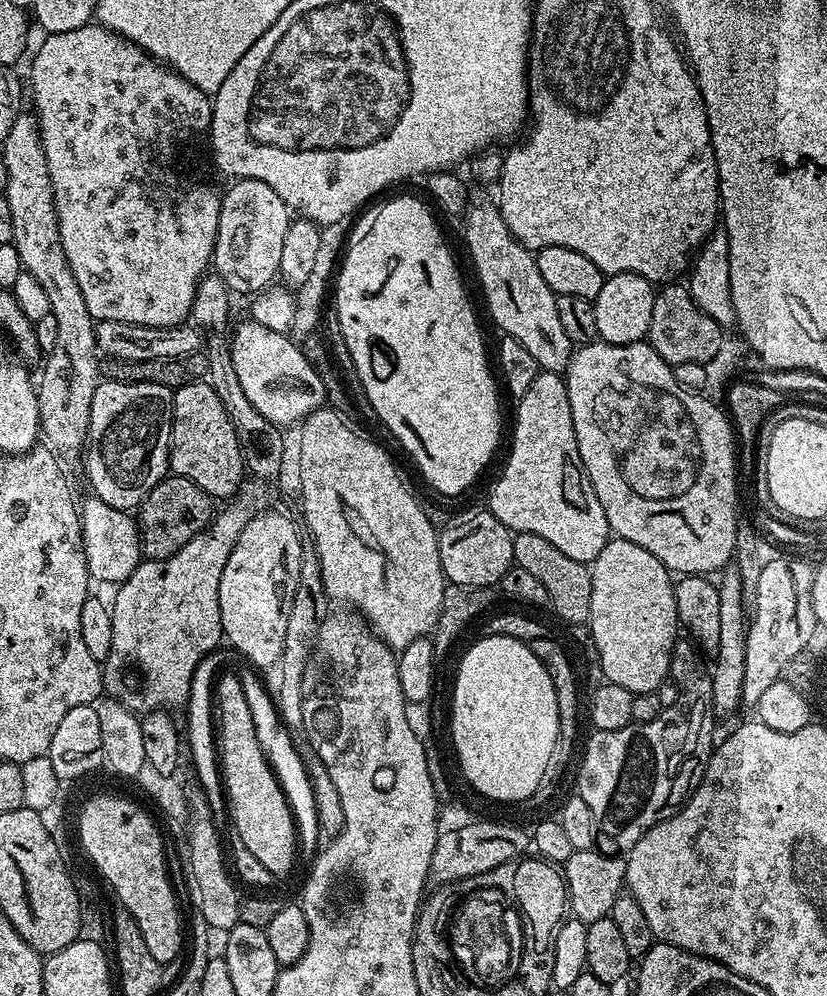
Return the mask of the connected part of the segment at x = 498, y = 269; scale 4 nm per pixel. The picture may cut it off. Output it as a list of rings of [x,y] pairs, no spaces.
[[[488,200],[469,203],[462,220],[464,244],[476,267],[476,276],[484,291],[484,304],[493,322],[501,328],[504,336],[513,336],[522,342],[541,370],[567,373],[574,345],[570,338],[566,338],[566,329],[558,319],[557,295],[542,279],[533,249],[522,246],[518,238],[510,234],[499,207],[493,201],[492,204]]]

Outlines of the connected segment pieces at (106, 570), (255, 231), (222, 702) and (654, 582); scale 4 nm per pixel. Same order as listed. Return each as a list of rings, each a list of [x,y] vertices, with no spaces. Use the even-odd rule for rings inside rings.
[[[94,494],[89,500],[79,505],[80,525],[84,539],[84,553],[89,577],[93,581],[101,580],[104,584],[119,586],[142,563],[142,541],[140,530],[135,519],[127,511],[114,506],[106,506]]]
[[[236,180],[220,198],[220,213],[218,214],[218,234],[216,235],[216,248],[212,251],[212,264],[214,265],[215,275],[220,277],[221,282],[226,285],[229,293],[250,292],[249,294],[257,294],[263,292],[269,285],[277,279],[280,263],[282,262],[282,242],[286,239],[286,230],[290,223],[290,209],[286,206],[286,202],[282,202],[282,198],[278,198],[278,193],[274,191],[274,186],[266,186],[266,182],[261,180]]]
[[[221,675],[214,689],[214,711],[218,721],[218,755],[224,794],[228,797],[227,815],[232,815],[234,835],[242,838],[246,850],[270,870],[274,878],[284,876],[298,860],[297,826],[292,808],[268,763],[254,728],[253,715],[246,702],[239,675]]]
[[[619,538],[609,539],[608,544],[602,546],[602,554],[592,561],[590,571],[592,589],[587,627],[592,628],[592,644],[596,647],[596,656],[604,671],[603,679],[609,684],[626,686],[626,690],[633,694],[654,692],[659,684],[669,679],[672,650],[678,639],[673,573],[662,562],[658,562],[650,550],[642,550],[642,546],[634,546],[634,542]]]

